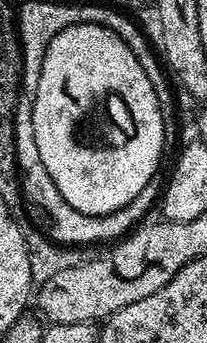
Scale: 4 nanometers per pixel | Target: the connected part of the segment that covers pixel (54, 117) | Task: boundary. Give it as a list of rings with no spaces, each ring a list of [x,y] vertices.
[[[76,23],[59,32],[51,45],[47,45],[47,53],[43,57],[39,73],[39,89],[35,89],[33,136],[35,149],[39,149],[39,161],[43,161],[43,169],[51,173],[51,181],[55,181],[59,193],[63,193],[63,201],[67,201],[71,209],[79,209],[79,213],[84,215],[111,215],[135,201],[135,197],[139,197],[139,193],[143,193],[143,189],[154,182],[153,174],[156,173],[157,166],[161,163],[161,154],[165,151],[165,127],[167,120],[159,109],[159,97],[155,97],[155,89],[151,89],[151,81],[147,73],[143,73],[143,65],[139,65],[135,53],[131,53],[123,37],[98,23]]]

